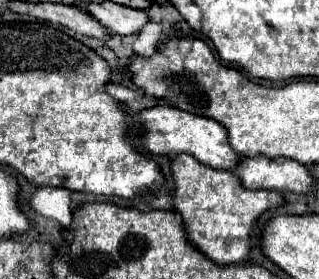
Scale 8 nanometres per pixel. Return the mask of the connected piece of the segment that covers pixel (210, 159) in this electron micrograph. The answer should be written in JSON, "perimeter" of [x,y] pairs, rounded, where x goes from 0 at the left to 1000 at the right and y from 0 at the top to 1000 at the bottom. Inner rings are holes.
{"perimeter":[[[483,380],[483,387],[451,394],[433,423],[451,452],[451,502],[445,509],[476,552],[508,552],[508,559],[596,552],[665,602],[715,609],[715,616],[727,616],[734,595],[746,595],[752,559],[721,530],[715,473],[677,430],[596,409],[596,401],[577,401],[545,380]]]}

